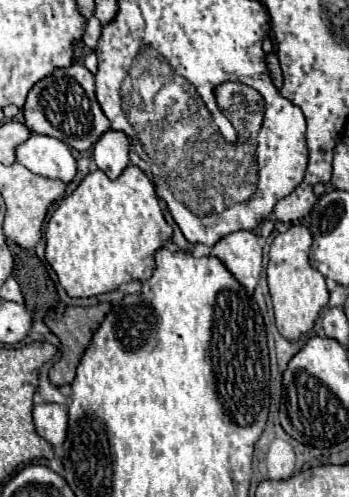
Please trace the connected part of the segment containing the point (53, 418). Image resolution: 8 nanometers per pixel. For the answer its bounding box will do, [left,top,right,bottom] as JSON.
[33,403,67,445]

